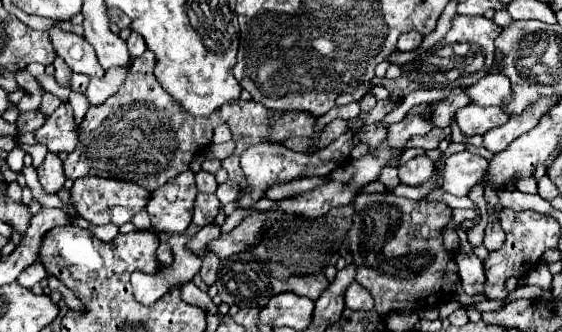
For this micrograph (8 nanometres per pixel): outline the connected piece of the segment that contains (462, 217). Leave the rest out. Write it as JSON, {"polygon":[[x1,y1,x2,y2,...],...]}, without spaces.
{"polygon":[[453,209,452,218,454,220,454,229,462,224,465,220,472,220,476,217,476,214,473,209]]}

